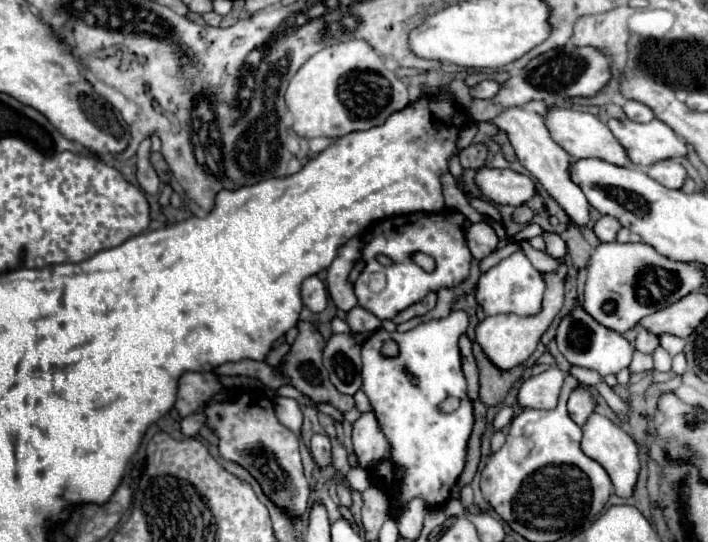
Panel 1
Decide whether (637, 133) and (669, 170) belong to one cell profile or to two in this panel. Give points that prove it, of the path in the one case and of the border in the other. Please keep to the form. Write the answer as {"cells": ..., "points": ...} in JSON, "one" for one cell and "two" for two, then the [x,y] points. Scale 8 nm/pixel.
{"cells":"two","points":[[645,170],[648,169],[648,167],[651,167],[653,164],[660,162],[661,160],[683,160]]}

